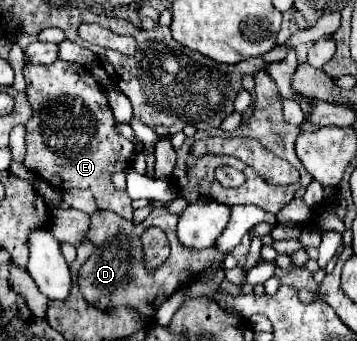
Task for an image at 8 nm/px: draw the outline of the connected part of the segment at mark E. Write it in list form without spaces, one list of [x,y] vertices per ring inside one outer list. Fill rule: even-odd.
[[[65,61],[27,65],[23,75],[27,83],[25,93],[35,109],[27,123],[25,167],[35,169],[33,173],[57,191],[91,189],[99,209],[133,219],[131,199],[123,191],[115,191],[109,181],[111,173],[129,167],[133,143],[117,131],[115,117],[107,103],[107,93],[101,85],[83,65]]]

